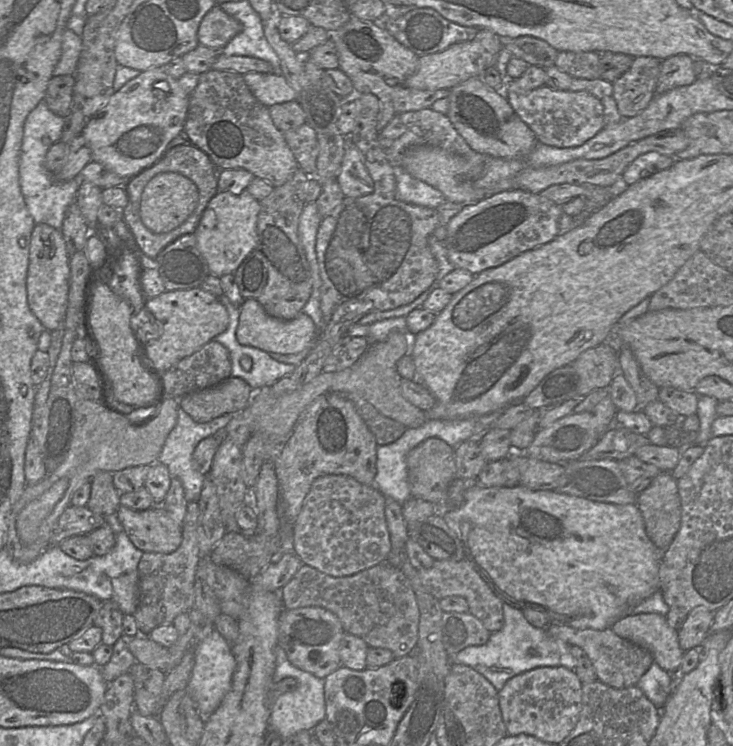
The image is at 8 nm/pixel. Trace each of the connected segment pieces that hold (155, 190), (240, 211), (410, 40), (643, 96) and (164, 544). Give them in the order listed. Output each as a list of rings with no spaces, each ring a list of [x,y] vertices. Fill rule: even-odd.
[[[163,172],[153,177],[143,189],[139,214],[143,224],[154,233],[167,233],[183,224],[194,212],[199,199],[196,184],[176,172]]]
[[[248,190],[238,195],[217,192],[209,201],[194,232],[197,248],[209,272],[217,277],[234,274],[243,260],[256,248],[260,202]]]
[[[432,8],[414,9],[396,19],[383,19],[380,23],[399,43],[419,57],[443,51],[458,42],[472,40],[479,30],[451,22]]]
[[[633,57],[633,63],[618,80],[613,83],[613,97],[622,119],[632,118],[641,113],[656,95],[656,86],[661,68],[661,60],[654,57]]]
[[[120,505],[115,527],[124,531],[136,548],[143,552],[171,553],[182,542],[182,530],[162,505],[135,511]]]

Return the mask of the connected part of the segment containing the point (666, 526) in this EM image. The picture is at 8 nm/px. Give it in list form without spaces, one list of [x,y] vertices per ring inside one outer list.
[[[662,471],[638,496],[636,504],[645,530],[655,546],[664,551],[673,541],[681,523],[678,480]]]

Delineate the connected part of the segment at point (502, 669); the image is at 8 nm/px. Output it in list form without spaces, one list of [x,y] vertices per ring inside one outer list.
[[[503,604],[504,626],[492,633],[488,642],[480,646],[469,646],[459,651],[451,662],[469,666],[485,677],[499,692],[506,682],[524,672],[540,667],[565,667],[575,670],[576,659],[570,652],[571,645],[552,638],[548,626],[537,628],[531,625],[522,610]]]

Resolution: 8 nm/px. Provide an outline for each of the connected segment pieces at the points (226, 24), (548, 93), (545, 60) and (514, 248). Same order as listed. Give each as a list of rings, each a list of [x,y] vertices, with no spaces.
[[[215,5],[205,14],[197,30],[200,45],[220,52],[243,29],[242,24]]]
[[[546,85],[527,93],[504,91],[519,118],[533,131],[538,143],[558,147],[577,147],[605,128],[601,101],[586,91],[560,91]]]
[[[532,37],[502,38],[503,48],[529,65],[548,68],[555,65],[558,51],[546,41]]]
[[[521,189],[505,190],[478,202],[464,204],[446,225],[447,257],[455,269],[479,274],[552,241],[561,233],[562,215],[562,206]]]

